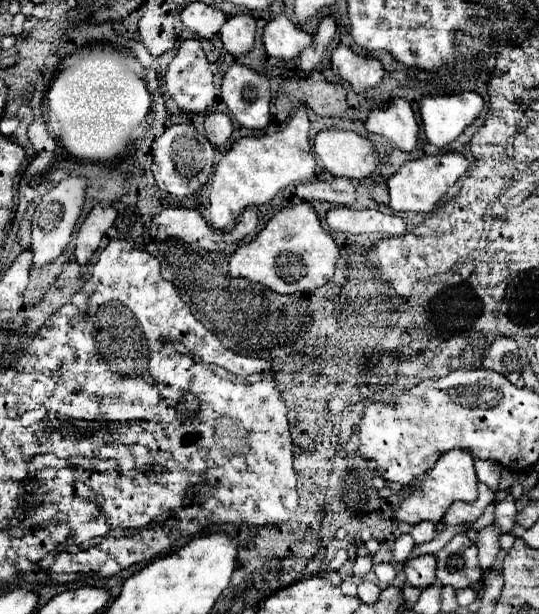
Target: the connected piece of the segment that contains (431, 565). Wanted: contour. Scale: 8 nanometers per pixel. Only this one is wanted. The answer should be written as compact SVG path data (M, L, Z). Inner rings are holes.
M418 556L404 564L404 572L408 584L424 590L436 582L436 558L434 556Z

